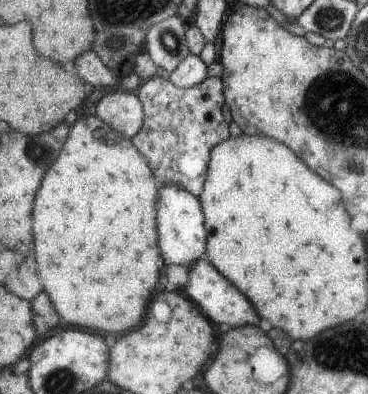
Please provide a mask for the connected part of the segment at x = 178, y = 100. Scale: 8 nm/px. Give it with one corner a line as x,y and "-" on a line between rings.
165,76
153,77
140,83
134,94
142,104
143,120
140,130
130,138
130,142
145,156
156,183
176,182
190,194
201,194
202,184
206,179
210,150
212,146
228,139
228,124
222,116
224,98
222,98
221,78
206,78
195,86
182,89
170,83

